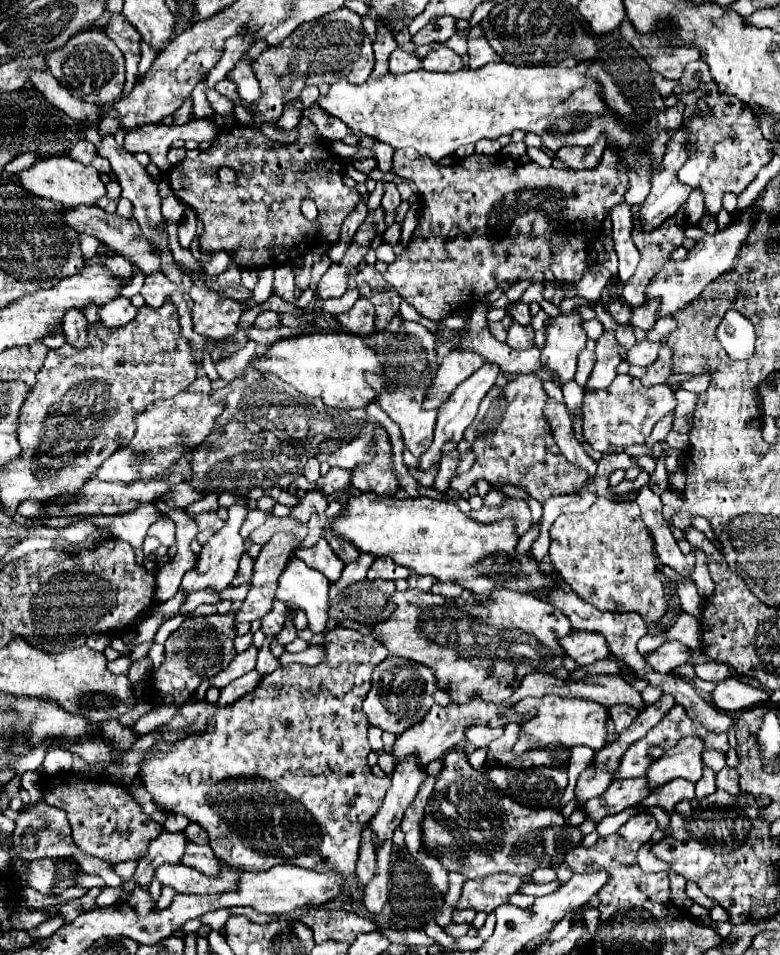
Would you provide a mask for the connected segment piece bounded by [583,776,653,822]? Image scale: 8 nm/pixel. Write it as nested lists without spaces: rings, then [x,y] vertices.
[[[627,778],[627,780],[613,780],[611,786],[605,790],[605,794],[591,798],[583,808],[587,810],[587,816],[599,822],[605,816],[619,814],[621,810],[641,804],[649,794],[653,792],[651,786],[645,786],[645,778]]]

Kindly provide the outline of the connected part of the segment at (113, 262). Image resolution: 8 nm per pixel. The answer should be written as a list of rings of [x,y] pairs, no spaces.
[[[121,254],[109,256],[109,258],[105,260],[105,266],[107,266],[115,276],[119,276],[119,278],[129,278],[129,276],[135,274],[133,264],[131,264],[127,258],[123,258]]]

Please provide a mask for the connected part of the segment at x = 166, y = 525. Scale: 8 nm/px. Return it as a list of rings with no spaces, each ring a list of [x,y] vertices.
[[[159,518],[147,532],[147,536],[157,538],[163,546],[171,546],[175,542],[175,524],[171,518]]]

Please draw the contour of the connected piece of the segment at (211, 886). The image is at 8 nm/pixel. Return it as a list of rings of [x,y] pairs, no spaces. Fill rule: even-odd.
[[[181,862],[163,864],[155,870],[155,878],[163,886],[171,886],[179,894],[203,894],[203,896],[235,890],[239,876],[241,870],[225,870],[217,878],[211,878]]]

